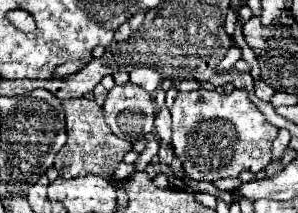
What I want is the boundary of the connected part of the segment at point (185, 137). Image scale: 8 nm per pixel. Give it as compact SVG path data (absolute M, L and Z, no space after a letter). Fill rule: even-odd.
M234 89L232 93L218 95L216 91L188 91L178 93L174 107L172 107L172 143L174 153L182 159L182 167L190 179L196 181L216 181L220 177L238 177L242 171L258 173L270 163L272 155L272 141L278 135L278 129L270 125L260 109L248 99L246 91Z

